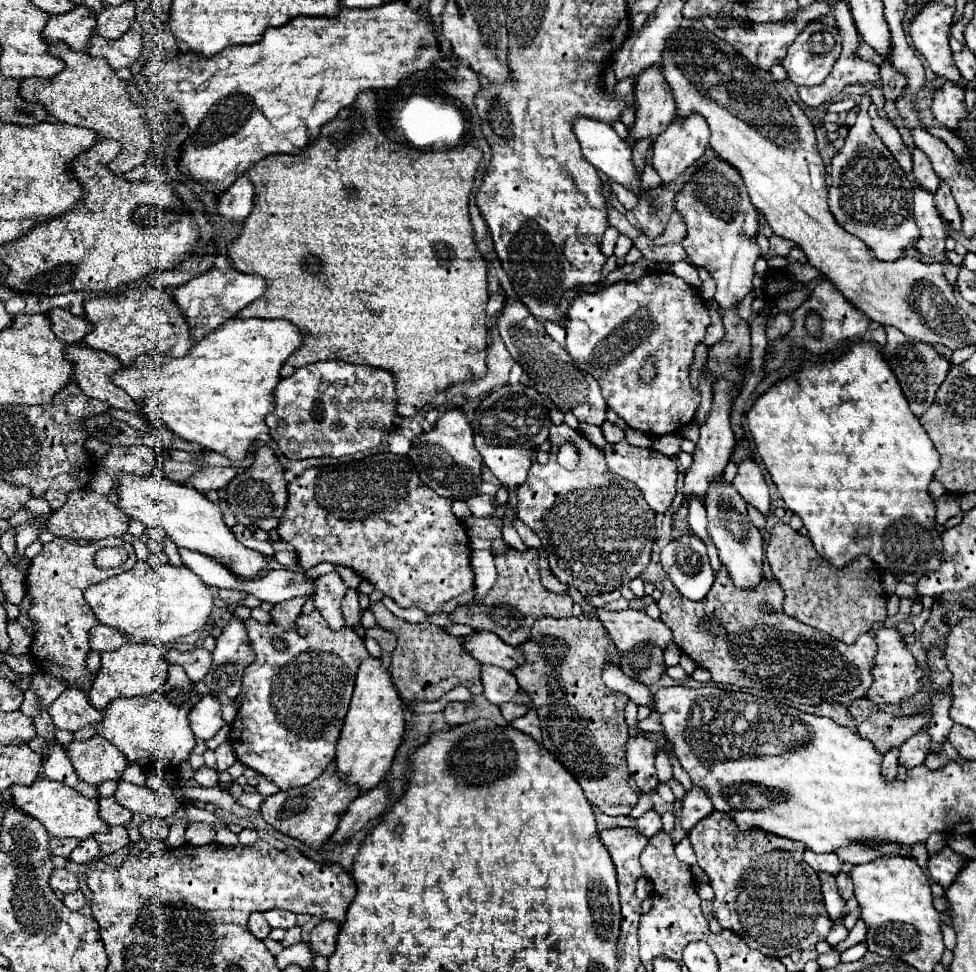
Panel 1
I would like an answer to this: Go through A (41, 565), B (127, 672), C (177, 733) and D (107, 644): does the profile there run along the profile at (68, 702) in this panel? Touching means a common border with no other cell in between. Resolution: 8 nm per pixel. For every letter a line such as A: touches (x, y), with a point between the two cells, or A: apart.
A: touches (78, 688)
B: touches (91, 704)
C: touches (91, 725)
D: apart

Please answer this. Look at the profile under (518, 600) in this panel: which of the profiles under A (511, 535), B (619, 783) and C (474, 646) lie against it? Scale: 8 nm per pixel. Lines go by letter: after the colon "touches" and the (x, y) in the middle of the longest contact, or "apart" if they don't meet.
A: touches (518, 549)
B: touches (541, 618)
C: touches (499, 637)

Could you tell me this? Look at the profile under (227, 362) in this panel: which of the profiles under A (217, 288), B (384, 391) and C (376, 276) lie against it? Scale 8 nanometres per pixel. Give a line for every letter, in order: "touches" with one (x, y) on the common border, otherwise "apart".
A: touches (217, 328)
B: touches (273, 408)
C: touches (283, 319)

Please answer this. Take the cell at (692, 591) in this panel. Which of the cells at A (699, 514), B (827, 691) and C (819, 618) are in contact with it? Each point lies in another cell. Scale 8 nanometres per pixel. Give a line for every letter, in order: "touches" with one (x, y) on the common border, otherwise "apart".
A: touches (700, 538)
B: touches (687, 597)
C: apart

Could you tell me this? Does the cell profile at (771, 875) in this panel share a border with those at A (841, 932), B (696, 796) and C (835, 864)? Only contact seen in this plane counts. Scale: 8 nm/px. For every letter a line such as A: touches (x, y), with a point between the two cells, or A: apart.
A: touches (829, 931)
B: touches (700, 821)
C: touches (807, 864)

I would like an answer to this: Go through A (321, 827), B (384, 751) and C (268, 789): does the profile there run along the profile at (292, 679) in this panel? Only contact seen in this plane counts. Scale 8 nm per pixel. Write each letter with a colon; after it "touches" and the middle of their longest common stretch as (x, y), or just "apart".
A: touches (300, 786)
B: touches (348, 707)
C: touches (270, 780)

